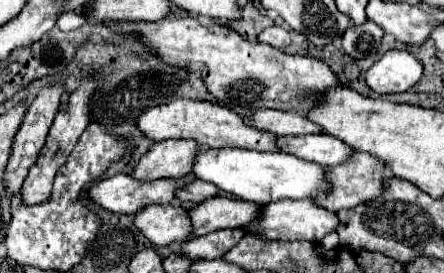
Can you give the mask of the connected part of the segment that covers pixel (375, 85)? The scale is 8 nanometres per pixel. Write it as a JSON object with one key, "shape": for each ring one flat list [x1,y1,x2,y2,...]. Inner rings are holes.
{"shape":[[390,50,378,62,374,62,364,80,370,90,378,94,392,94,410,90,420,80,420,76,422,64,410,52]]}

